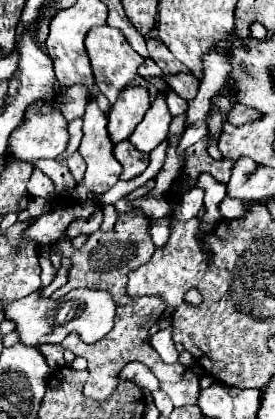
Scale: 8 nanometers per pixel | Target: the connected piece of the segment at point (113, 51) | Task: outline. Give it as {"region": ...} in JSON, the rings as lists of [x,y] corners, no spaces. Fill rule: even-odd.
{"region":[[[100,26],[100,28],[90,30],[90,34],[86,36],[86,52],[92,64],[92,74],[94,74],[94,82],[98,90],[110,100],[110,104],[114,104],[122,88],[128,86],[136,78],[138,68],[144,62],[144,58],[130,48],[130,44],[126,42],[124,34],[118,28],[110,28],[110,26]]]}

